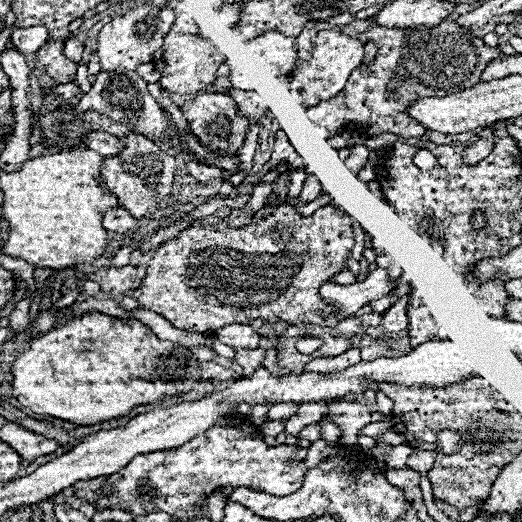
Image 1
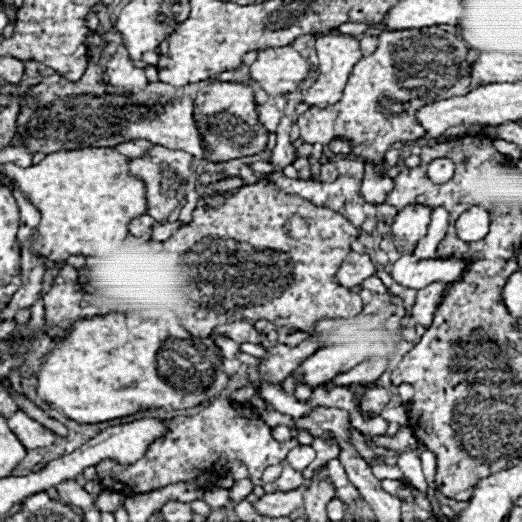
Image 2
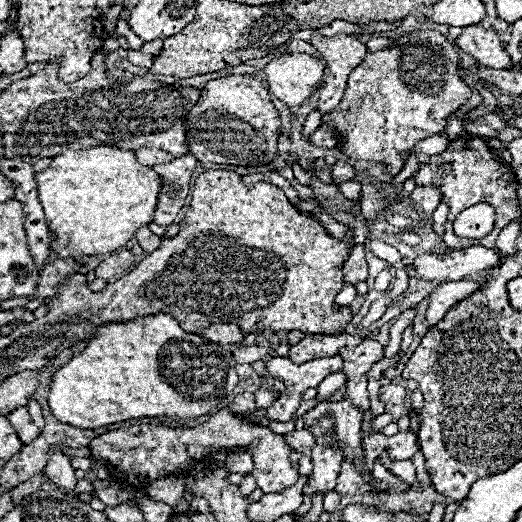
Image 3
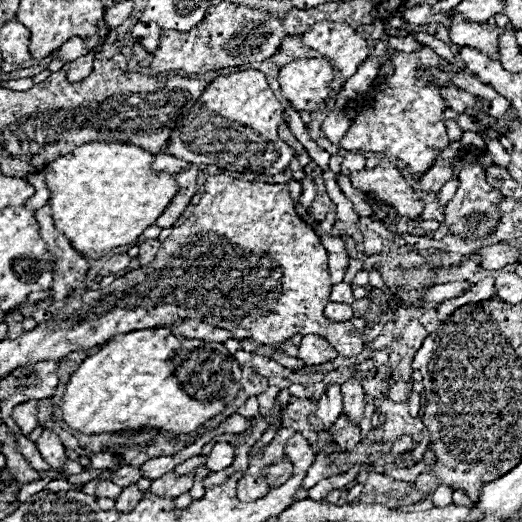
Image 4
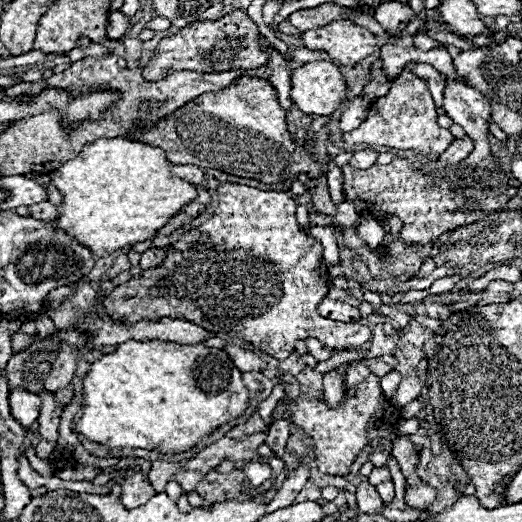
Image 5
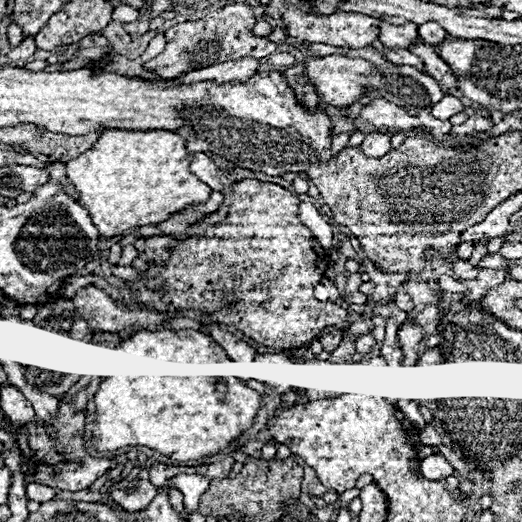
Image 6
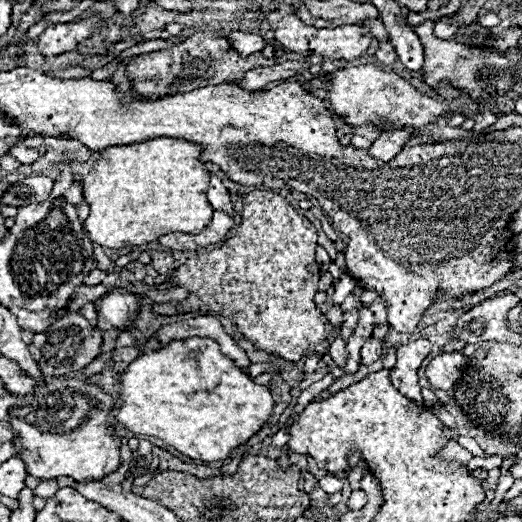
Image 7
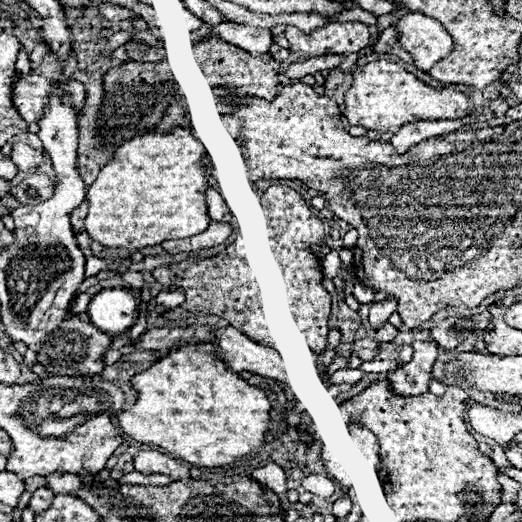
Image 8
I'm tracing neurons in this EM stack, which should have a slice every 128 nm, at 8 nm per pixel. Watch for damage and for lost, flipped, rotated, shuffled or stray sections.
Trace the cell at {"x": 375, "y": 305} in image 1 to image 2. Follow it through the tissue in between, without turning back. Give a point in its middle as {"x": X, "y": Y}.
{"x": 374, "y": 284}

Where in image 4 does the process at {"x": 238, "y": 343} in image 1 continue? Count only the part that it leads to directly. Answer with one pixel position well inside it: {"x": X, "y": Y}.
{"x": 194, "y": 330}

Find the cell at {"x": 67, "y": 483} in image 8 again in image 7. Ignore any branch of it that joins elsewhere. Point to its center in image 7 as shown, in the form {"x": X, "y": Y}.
{"x": 147, "y": 516}

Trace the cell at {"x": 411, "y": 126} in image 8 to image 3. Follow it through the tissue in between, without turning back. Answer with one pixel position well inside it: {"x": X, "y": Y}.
{"x": 342, "y": 172}

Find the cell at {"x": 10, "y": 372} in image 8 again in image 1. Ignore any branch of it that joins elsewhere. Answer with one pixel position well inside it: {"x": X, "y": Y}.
{"x": 31, "y": 446}

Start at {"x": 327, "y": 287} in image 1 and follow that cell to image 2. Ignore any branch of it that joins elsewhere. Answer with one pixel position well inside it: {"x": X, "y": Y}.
{"x": 408, "y": 271}

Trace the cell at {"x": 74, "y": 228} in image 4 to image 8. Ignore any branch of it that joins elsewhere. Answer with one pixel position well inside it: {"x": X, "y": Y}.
{"x": 155, "y": 189}

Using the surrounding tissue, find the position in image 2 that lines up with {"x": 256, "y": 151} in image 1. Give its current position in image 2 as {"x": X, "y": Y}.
{"x": 266, "y": 144}

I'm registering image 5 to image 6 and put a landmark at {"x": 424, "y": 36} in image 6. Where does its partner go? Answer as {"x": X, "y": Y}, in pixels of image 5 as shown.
{"x": 423, "y": 43}

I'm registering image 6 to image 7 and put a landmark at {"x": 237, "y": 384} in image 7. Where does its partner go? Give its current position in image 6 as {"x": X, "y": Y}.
{"x": 236, "y": 389}

